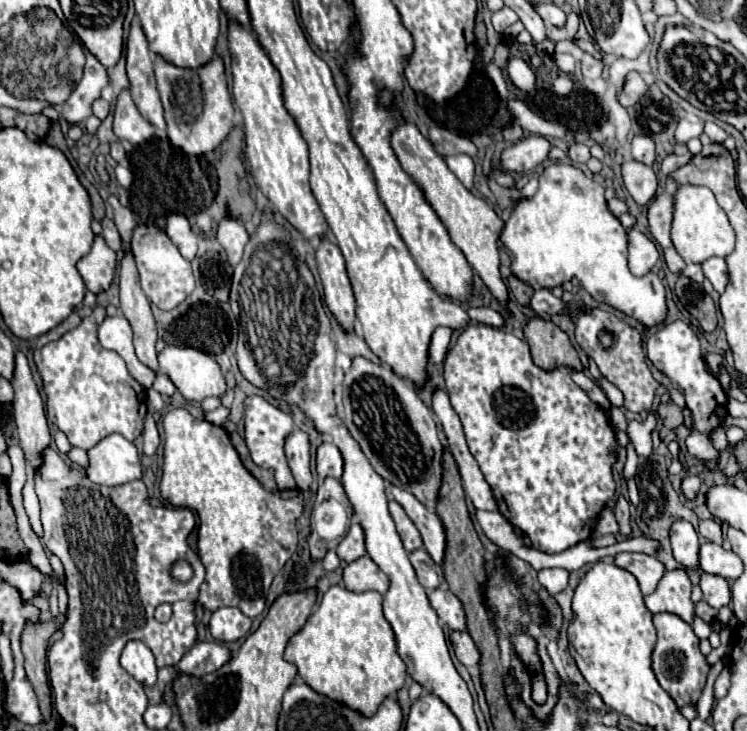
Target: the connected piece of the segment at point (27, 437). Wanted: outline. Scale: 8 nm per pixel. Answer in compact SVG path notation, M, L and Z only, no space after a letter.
M17 352L17 360L15 360L15 378L13 378L13 390L15 390L15 398L13 398L13 408L15 408L15 424L17 424L17 438L19 444L25 452L25 462L27 462L27 470L31 476L37 474L37 470L43 466L43 452L49 448L51 442L51 434L49 434L49 426L47 426L47 418L43 414L43 402L41 396L37 392L37 386L33 382L27 358Z

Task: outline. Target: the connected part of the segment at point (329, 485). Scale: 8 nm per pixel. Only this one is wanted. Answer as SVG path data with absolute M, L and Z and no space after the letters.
M325 478L325 482L319 486L319 492L317 492L317 500L327 500L327 498L341 500L349 508L349 502L347 502L343 486L337 480L333 480L333 478Z

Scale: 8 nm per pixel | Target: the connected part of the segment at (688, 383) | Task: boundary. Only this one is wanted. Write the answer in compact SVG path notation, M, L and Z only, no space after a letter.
M675 320L671 324L665 324L659 332L651 334L647 338L645 346L647 346L647 358L651 360L651 364L659 372L663 372L685 396L687 408L691 410L693 426L691 426L691 434L687 436L687 442L685 442L689 454L699 458L699 460L715 460L719 452L711 446L709 432L723 422L723 418L727 414L727 410L725 410L727 398L725 398L725 392L723 392L719 380L715 376L711 376L706 369L699 338L695 336L695 332L685 322Z

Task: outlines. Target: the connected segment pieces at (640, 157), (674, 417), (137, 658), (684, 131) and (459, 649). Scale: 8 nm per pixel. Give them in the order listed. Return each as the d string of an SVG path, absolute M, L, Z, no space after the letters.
M635 136L631 156L637 162L643 162L645 166L653 166L653 162L655 162L655 144L653 144L653 140L649 136Z
M675 402L659 404L657 414L659 414L659 418L663 420L663 424L665 424L667 428L675 428L675 426L683 424L683 408L677 406Z
M131 640L125 644L121 654L121 666L143 686L153 686L157 680L153 652L141 640Z
M683 118L675 130L675 142L687 144L691 138L699 138L701 134L703 134L703 122L701 120Z
M451 632L449 638L451 638L453 652L463 666L469 668L469 666L479 664L479 650L467 632Z

